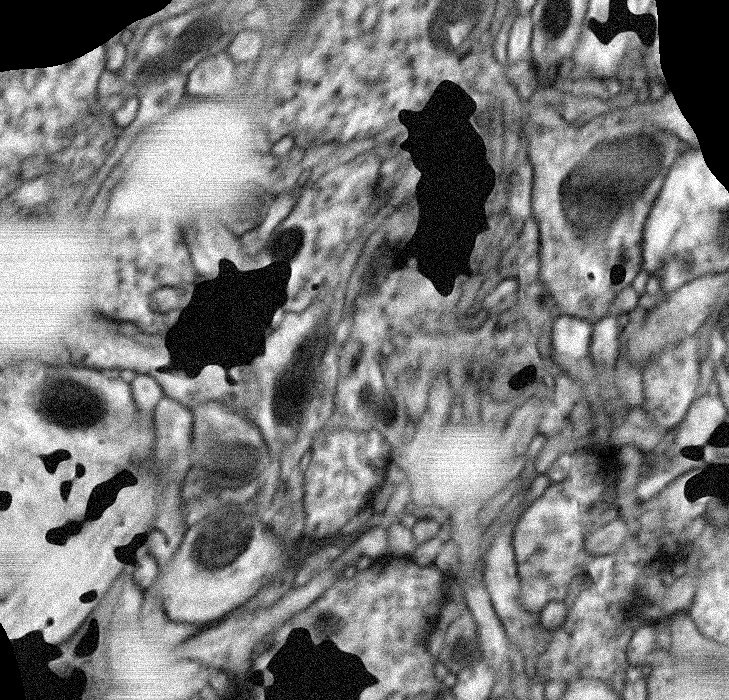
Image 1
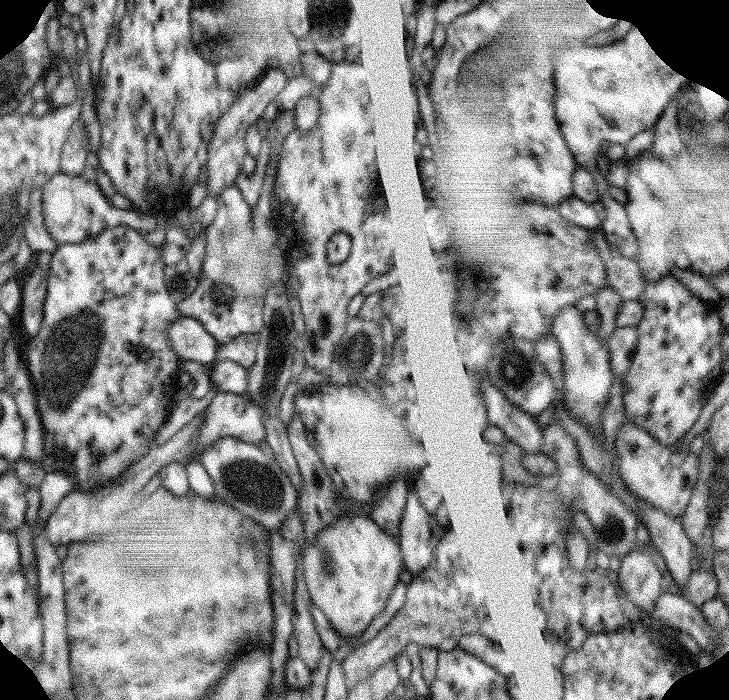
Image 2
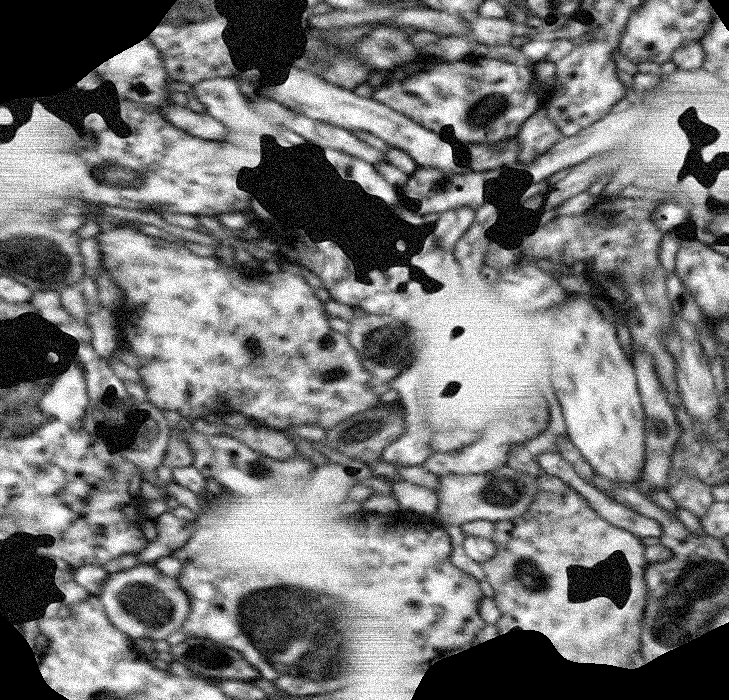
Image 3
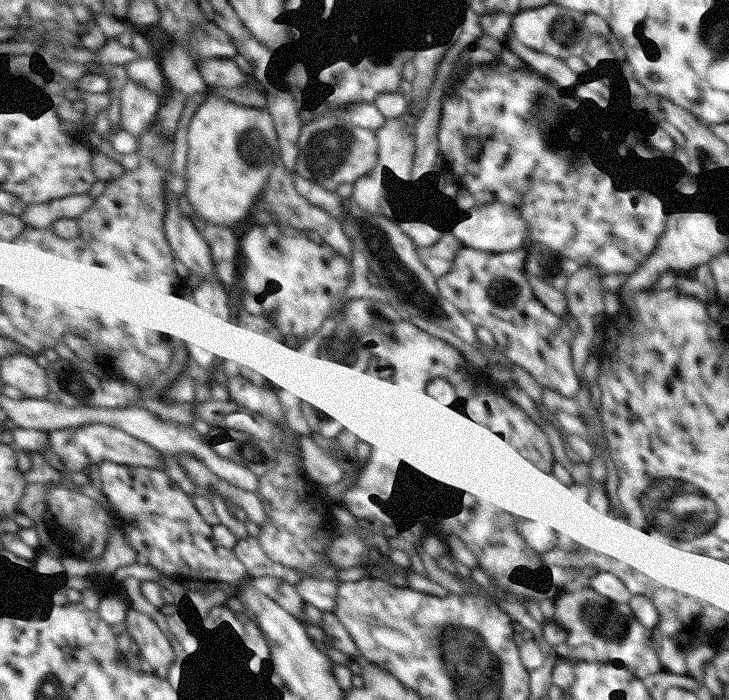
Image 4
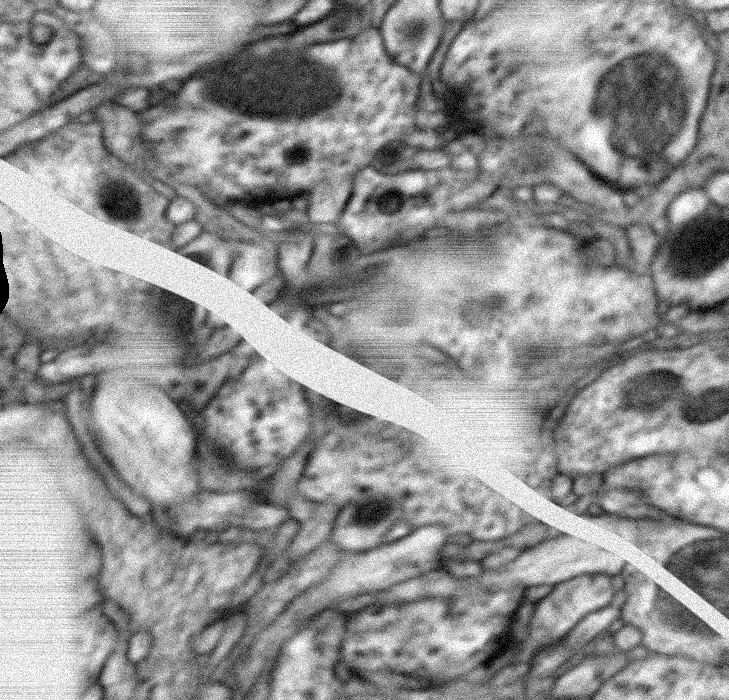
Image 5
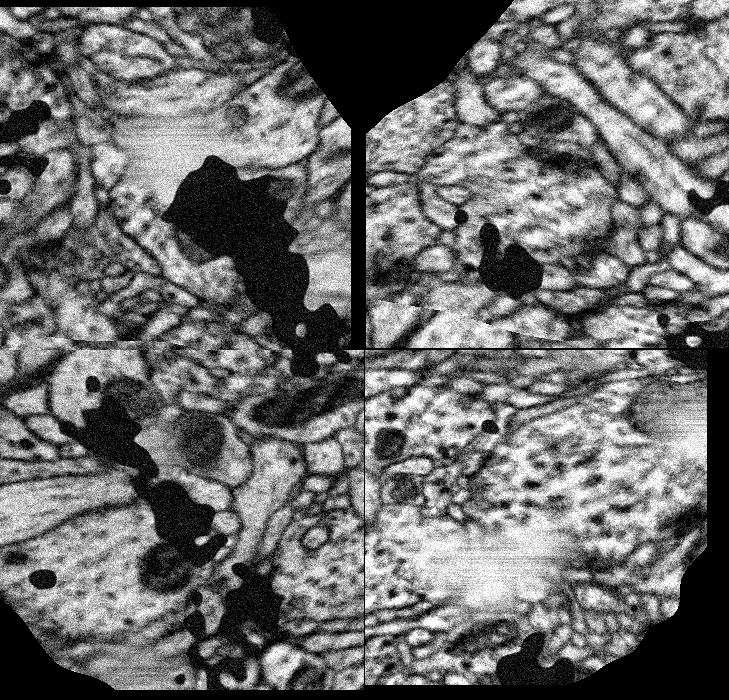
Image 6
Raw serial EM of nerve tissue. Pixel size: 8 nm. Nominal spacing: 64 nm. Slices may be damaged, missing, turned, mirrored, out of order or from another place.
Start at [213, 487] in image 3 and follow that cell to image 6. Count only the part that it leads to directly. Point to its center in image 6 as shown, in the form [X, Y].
[407, 489]

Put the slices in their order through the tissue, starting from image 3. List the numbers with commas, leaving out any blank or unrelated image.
3, 5, 2, 4, 6, 1

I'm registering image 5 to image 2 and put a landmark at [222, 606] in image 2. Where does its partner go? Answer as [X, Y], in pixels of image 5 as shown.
[66, 292]

